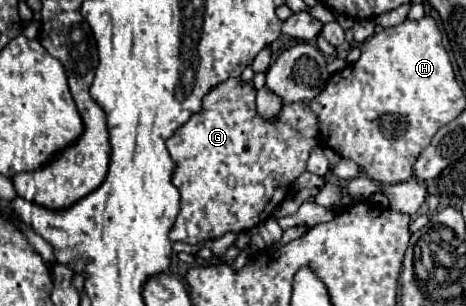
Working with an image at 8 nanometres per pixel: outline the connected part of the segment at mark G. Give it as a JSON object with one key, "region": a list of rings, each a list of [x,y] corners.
{"region":[[[239,79],[225,81],[205,95],[203,109],[195,113],[177,133],[167,141],[167,151],[175,161],[173,185],[181,193],[181,211],[169,233],[171,241],[201,243],[219,239],[225,233],[251,231],[263,223],[275,207],[281,205],[293,181],[307,169],[307,157],[317,147],[317,117],[309,113],[307,101],[283,105],[277,121],[263,121],[255,111],[255,89],[251,83],[241,85]]]}

